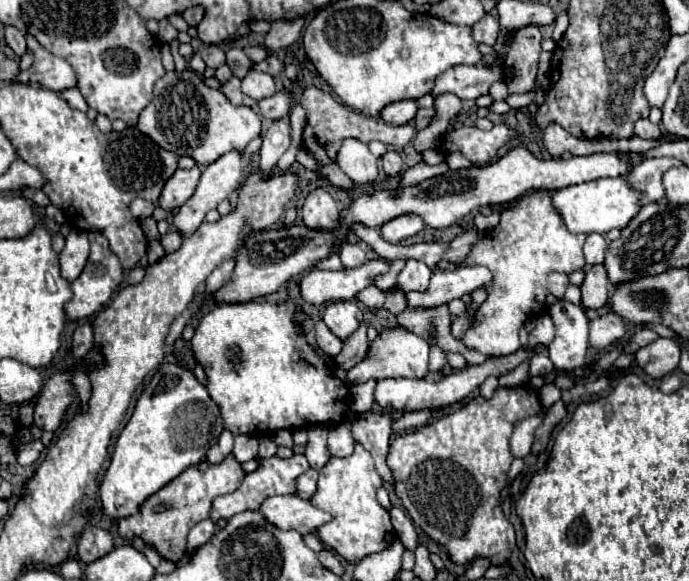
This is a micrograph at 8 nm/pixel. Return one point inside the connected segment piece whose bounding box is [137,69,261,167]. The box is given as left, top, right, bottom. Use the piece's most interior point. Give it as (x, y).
(185, 117)

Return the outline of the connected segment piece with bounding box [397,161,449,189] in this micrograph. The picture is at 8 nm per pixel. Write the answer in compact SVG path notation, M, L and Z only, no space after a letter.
M421 161L421 163L417 163L417 165L413 165L413 167L409 167L407 171L401 173L397 189L415 187L415 185L419 185L419 183L423 183L423 181L435 177L435 175L443 175L443 171L449 171L447 163L443 163L443 165L435 165L435 167L429 167L429 165L425 165L425 163Z

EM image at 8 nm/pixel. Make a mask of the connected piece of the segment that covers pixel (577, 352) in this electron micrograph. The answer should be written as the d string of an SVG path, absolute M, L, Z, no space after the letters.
M563 299L551 305L549 313L557 327L557 335L553 343L547 347L549 359L553 361L555 369L575 371L577 367L585 365L589 345L589 319L581 305Z

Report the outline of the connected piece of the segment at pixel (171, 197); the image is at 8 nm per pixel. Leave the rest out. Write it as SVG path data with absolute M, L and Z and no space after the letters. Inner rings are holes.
M195 165L191 169L177 169L175 175L165 183L163 193L159 197L159 205L163 209L179 209L195 191L201 177L201 169Z

